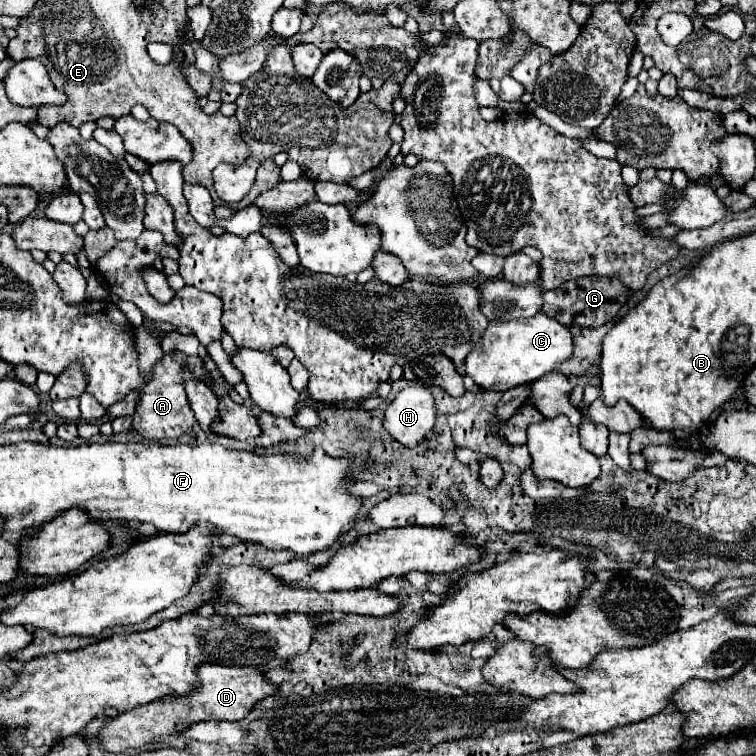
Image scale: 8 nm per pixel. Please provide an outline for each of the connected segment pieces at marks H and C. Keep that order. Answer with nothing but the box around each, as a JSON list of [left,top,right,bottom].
[[384,388,436,446],[466,312,572,392]]

